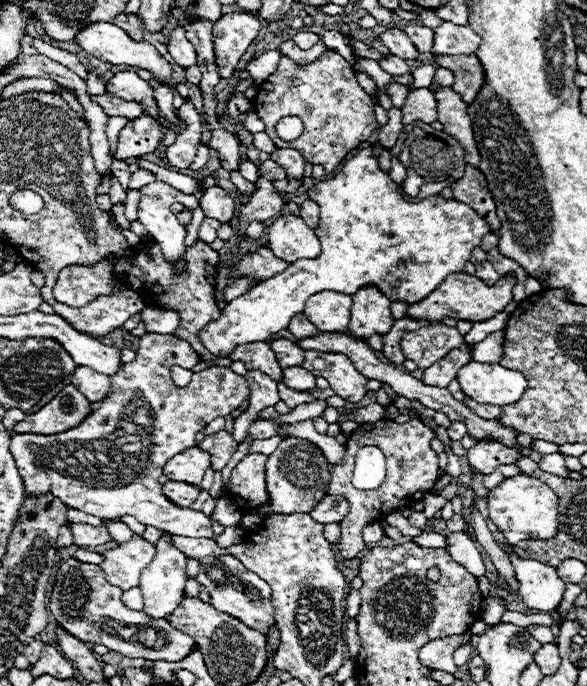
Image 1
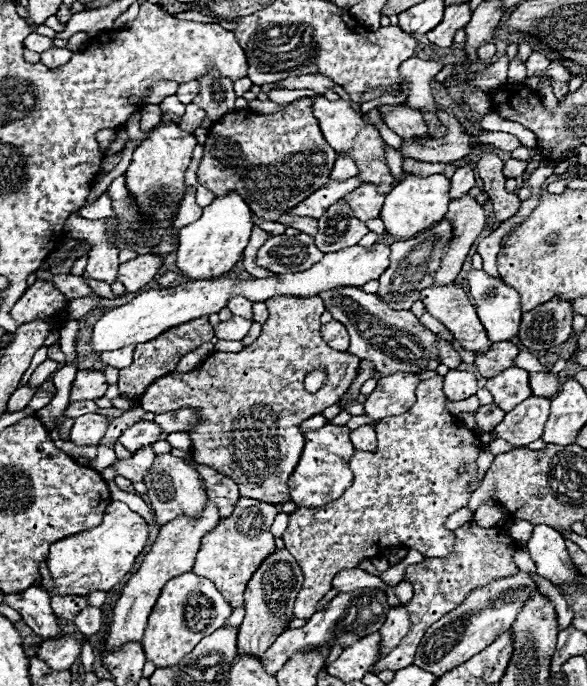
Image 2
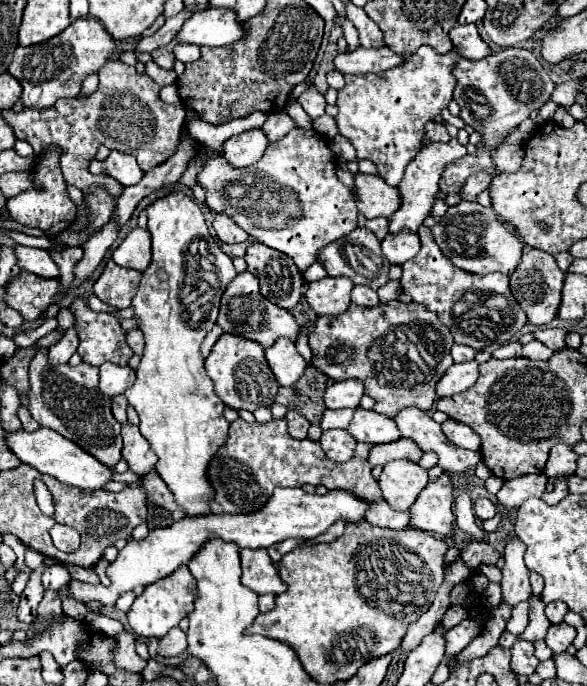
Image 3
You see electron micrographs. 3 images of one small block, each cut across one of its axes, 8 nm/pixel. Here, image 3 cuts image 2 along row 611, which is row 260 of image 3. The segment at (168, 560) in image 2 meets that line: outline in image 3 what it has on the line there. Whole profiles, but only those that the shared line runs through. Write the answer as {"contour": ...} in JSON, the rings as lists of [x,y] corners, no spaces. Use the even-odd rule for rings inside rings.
{"contour":[[[134,228],[122,240],[122,244],[112,252],[112,260],[120,266],[134,268],[144,272],[146,266],[152,262],[152,246],[150,246],[150,232],[142,228]]]}

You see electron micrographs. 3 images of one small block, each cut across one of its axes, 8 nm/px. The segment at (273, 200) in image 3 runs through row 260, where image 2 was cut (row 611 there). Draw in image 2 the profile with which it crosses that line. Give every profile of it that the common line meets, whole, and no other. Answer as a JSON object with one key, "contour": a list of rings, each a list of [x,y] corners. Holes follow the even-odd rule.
{"contour":[[[443,376],[422,380],[416,388],[416,402],[410,406],[410,410],[400,416],[380,420],[376,424],[376,434],[378,452],[354,452],[354,456],[350,458],[354,482],[336,502],[320,508],[296,508],[296,512],[290,514],[290,524],[282,540],[286,544],[286,550],[296,558],[304,572],[304,586],[294,602],[294,618],[310,618],[316,612],[322,596],[332,590],[332,578],[340,570],[356,568],[362,560],[382,554],[384,548],[402,544],[434,558],[448,556],[454,548],[454,532],[444,528],[444,520],[448,514],[466,506],[472,494],[470,490],[466,490],[466,486],[476,472],[480,440],[474,432],[462,428],[462,424],[458,424],[447,411]],[[460,464],[466,464],[468,472],[458,478],[456,470]]]}

